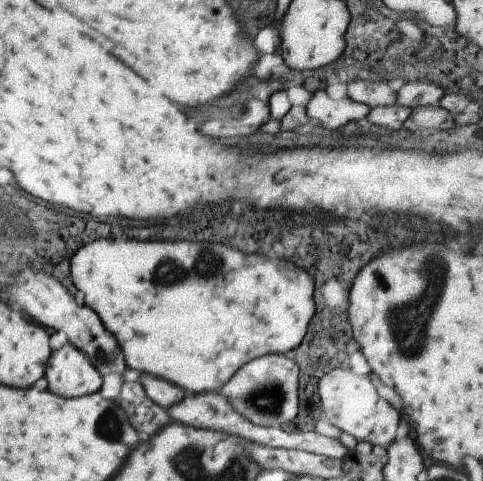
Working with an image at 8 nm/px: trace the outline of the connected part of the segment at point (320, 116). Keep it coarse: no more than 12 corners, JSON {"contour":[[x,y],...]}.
{"contour":[[313,92],[309,118],[324,128],[342,128],[366,118],[370,106],[352,98]]}

